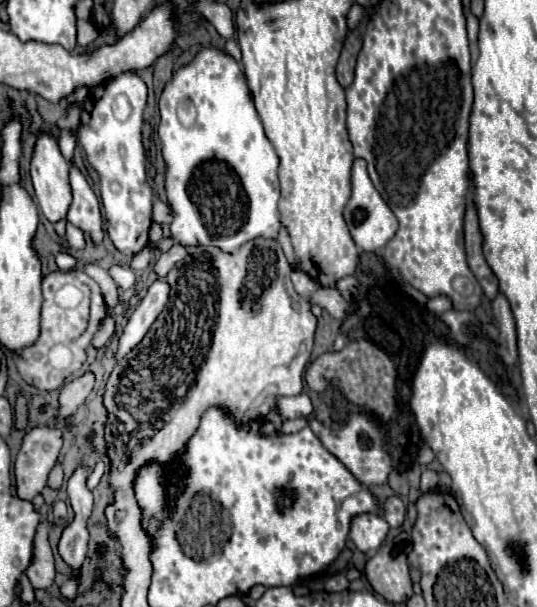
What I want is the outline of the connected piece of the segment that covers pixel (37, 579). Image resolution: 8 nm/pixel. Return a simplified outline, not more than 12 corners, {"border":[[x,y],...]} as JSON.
{"border":[[47,510],[33,538],[33,558],[25,574],[35,588],[49,588],[55,578],[47,542]]}

